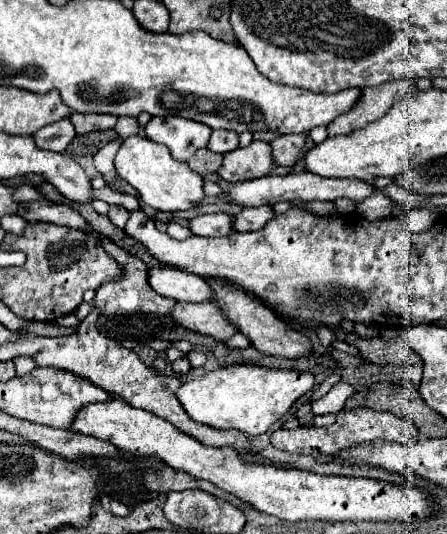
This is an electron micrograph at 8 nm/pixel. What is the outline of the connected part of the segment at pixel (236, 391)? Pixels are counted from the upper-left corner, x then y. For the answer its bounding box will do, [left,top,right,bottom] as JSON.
[177,364,315,436]

